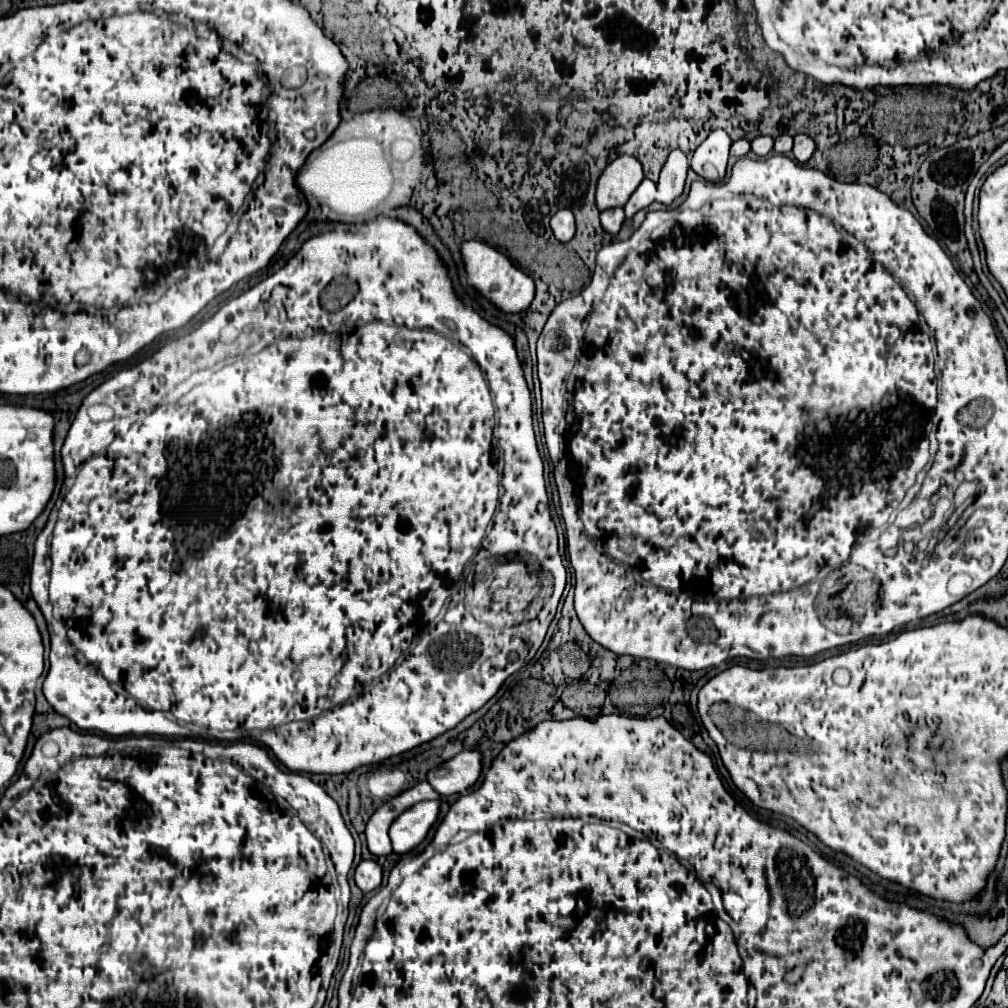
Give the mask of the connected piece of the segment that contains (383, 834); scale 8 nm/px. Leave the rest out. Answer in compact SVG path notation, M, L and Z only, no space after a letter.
M427 781L417 783L415 787L399 793L397 797L389 799L387 803L383 803L367 821L365 827L365 837L367 837L367 847L373 855L389 855L391 849L391 841L387 835L389 825L393 823L393 819L397 815L401 815L405 809L409 809L411 805L419 803L419 801L427 801L427 799L439 799L439 793L431 789L431 785L427 785Z

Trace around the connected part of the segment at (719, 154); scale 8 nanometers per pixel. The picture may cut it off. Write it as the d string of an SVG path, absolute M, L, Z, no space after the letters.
M715 129L695 149L691 157L691 169L705 181L723 181L727 159L729 159L731 137L723 129Z

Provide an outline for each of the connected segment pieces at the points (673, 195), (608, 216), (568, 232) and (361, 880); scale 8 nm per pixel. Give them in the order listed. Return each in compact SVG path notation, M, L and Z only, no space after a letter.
M673 149L661 169L659 181L657 181L657 201L663 205L671 205L673 199L677 199L685 189L685 177L687 177L687 155L681 149Z
M613 207L613 209L605 209L601 211L601 225L607 233L615 235L621 229L621 223L625 219L625 213L621 207Z
M563 209L553 219L553 233L559 237L559 241L567 243L575 235L575 217L571 210Z
M363 859L357 865L357 869L353 873L353 879L355 879L355 885L363 893L369 893L369 891L373 891L373 889L377 889L381 885L381 867L371 859L367 859L367 861Z

